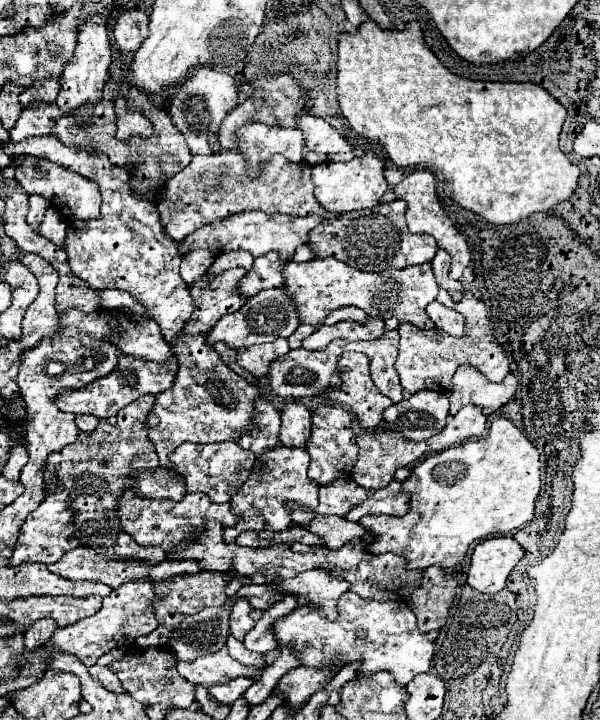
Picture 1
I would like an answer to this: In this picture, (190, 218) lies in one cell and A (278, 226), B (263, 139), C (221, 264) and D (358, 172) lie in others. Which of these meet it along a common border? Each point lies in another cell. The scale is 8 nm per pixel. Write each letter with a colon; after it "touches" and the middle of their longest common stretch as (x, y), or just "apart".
A: touches (240, 212)
B: touches (266, 160)
C: apart
D: touches (313, 191)

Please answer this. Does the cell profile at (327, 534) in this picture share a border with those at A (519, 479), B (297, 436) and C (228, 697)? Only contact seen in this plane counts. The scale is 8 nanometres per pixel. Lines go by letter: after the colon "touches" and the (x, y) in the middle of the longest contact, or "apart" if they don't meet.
A: touches (366, 529)
B: apart
C: apart

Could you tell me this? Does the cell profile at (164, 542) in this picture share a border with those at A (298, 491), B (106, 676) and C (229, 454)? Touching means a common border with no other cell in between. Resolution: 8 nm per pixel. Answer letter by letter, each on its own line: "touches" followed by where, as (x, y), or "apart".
A: touches (236, 513)
B: apart
C: touches (208, 497)

